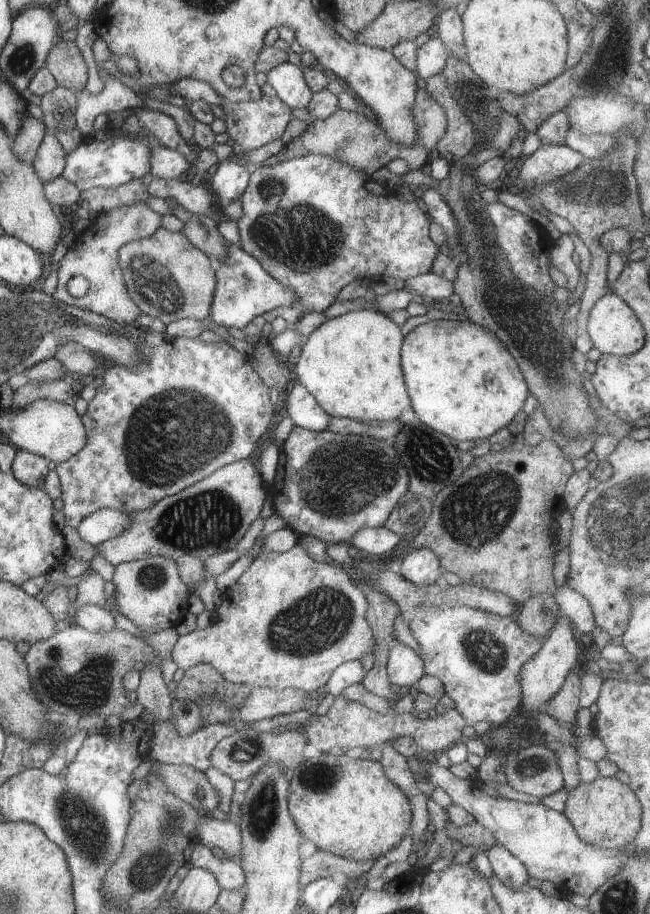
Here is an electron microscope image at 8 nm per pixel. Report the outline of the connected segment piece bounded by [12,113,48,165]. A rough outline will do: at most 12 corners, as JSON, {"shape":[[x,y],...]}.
{"shape":[[24,114],[13,153],[32,165],[48,133],[42,120]]}

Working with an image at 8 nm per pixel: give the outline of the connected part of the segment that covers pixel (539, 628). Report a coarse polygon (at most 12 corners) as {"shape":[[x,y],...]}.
{"shape":[[550,594],[530,596],[520,609],[522,632],[548,638],[559,605]]}

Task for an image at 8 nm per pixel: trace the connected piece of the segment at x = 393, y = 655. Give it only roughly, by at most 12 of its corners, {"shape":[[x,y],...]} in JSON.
{"shape":[[398,641],[386,670],[396,687],[415,687],[422,658]]}

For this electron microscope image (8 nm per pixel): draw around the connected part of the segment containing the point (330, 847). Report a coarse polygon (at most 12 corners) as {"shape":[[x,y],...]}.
{"shape":[[296,762],[288,810],[318,850],[376,862],[411,828],[380,762]]}

